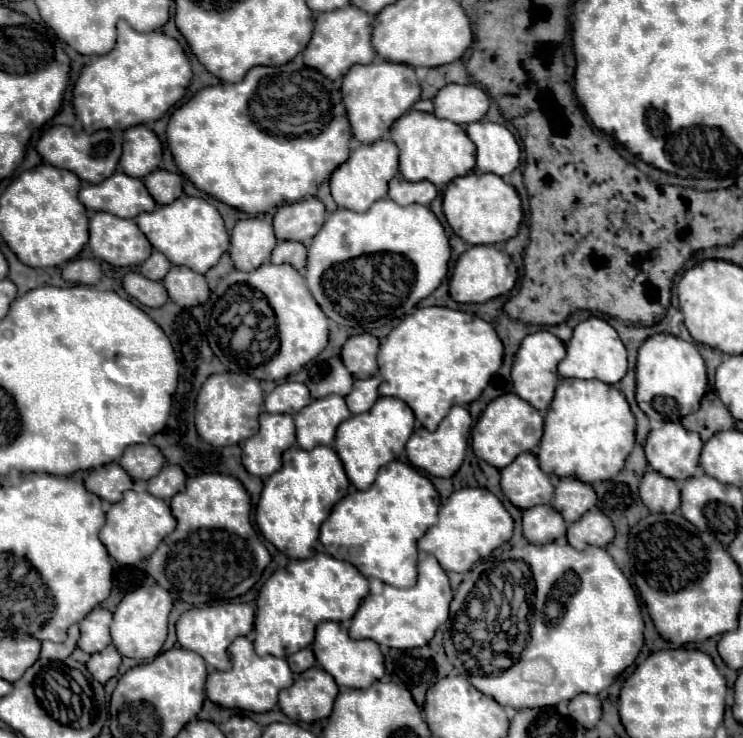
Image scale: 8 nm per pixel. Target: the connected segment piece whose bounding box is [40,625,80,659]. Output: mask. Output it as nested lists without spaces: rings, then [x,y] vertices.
[[[70,625],[66,641],[62,641],[62,643],[42,641],[42,653],[40,653],[40,657],[44,657],[44,659],[66,659],[66,657],[70,657],[72,651],[76,649],[78,637],[80,637],[78,625]]]

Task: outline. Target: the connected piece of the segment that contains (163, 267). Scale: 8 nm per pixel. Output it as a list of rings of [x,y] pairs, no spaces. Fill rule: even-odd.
[[[152,251],[152,255],[140,265],[140,273],[144,273],[144,277],[154,281],[162,281],[168,269],[170,269],[170,261],[160,251]]]

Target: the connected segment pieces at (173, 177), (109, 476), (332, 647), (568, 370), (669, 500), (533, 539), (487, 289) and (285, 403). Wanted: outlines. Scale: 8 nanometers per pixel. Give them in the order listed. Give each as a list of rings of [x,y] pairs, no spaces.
[[[156,169],[148,177],[144,177],[144,185],[148,185],[148,191],[158,205],[172,203],[176,197],[182,195],[182,177],[164,169]]]
[[[108,463],[100,469],[90,471],[90,475],[84,479],[84,485],[90,493],[98,495],[100,499],[116,503],[122,501],[122,493],[126,489],[132,489],[132,479],[118,463]]]
[[[322,621],[316,627],[316,639],[312,643],[312,651],[316,655],[318,665],[326,673],[330,673],[340,687],[366,689],[384,675],[384,657],[380,653],[380,647],[368,639],[360,639],[360,641],[350,639],[348,629],[344,629],[336,621]]]
[[[590,317],[582,321],[574,329],[572,339],[566,343],[566,357],[558,365],[558,375],[566,379],[598,379],[610,385],[618,383],[626,375],[626,347],[622,345],[614,327],[600,317]]]
[[[648,471],[640,483],[640,499],[652,513],[674,513],[680,507],[680,489],[676,481]]]
[[[534,505],[522,511],[524,537],[530,543],[552,543],[554,539],[566,535],[566,523],[550,505]]]
[[[474,245],[460,255],[450,279],[450,297],[458,303],[486,303],[512,289],[510,283],[510,257],[492,245]]]
[[[286,381],[282,385],[278,385],[272,393],[266,395],[264,407],[268,413],[288,413],[294,415],[298,413],[304,405],[308,405],[312,401],[308,387],[304,383],[294,383],[294,381]]]

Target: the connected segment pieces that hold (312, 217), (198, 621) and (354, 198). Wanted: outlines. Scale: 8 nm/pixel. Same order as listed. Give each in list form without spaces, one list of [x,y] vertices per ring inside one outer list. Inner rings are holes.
[[[306,197],[304,201],[286,203],[274,215],[274,233],[280,241],[310,243],[324,223],[326,209],[320,199]]]
[[[222,603],[222,605],[206,605],[206,607],[194,607],[180,615],[176,623],[176,635],[178,643],[204,657],[208,665],[212,665],[218,671],[232,669],[232,663],[228,659],[228,645],[240,637],[250,635],[254,629],[254,607],[248,603]]]
[[[380,139],[372,145],[360,145],[350,153],[350,159],[340,165],[330,177],[330,191],[334,201],[350,211],[364,213],[370,209],[370,205],[388,193],[388,181],[396,175],[398,171],[398,149],[392,145],[392,141]]]

